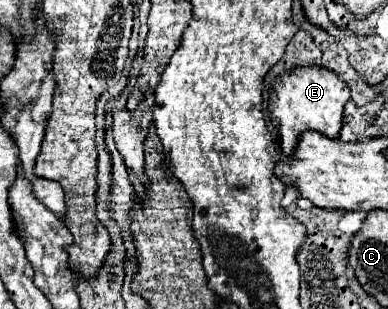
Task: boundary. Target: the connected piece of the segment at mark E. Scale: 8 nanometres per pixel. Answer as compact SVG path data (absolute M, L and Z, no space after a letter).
M308 65L294 67L292 71L280 75L270 89L270 107L272 107L270 113L272 119L278 123L280 147L284 155L292 155L300 133L308 129L338 139L338 131L342 127L342 113L348 99L350 99L348 85L330 69Z

